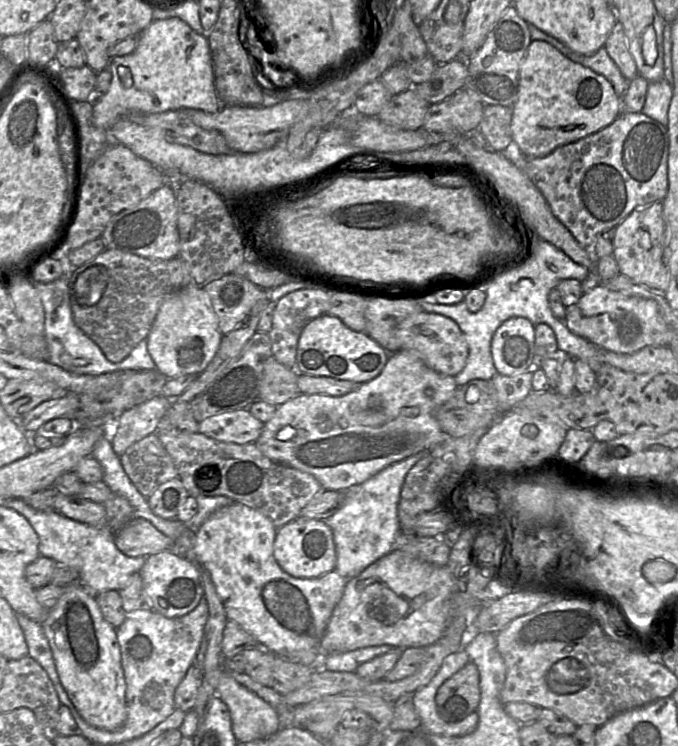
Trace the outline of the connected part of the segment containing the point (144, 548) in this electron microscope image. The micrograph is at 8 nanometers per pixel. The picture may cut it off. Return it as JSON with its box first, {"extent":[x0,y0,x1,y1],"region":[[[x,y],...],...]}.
{"extent":[113,517,175,557],"region":[[[134,517],[113,536],[117,548],[129,557],[148,557],[162,551],[175,551],[174,540],[161,533],[153,524]]]}

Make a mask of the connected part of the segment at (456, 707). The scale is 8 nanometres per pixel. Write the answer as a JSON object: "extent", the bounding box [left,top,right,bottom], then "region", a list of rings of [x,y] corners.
{"extent":[435,662,480,723],"region":[[[472,662],[448,678],[435,696],[438,715],[448,723],[463,720],[477,710],[479,703],[480,675]]]}

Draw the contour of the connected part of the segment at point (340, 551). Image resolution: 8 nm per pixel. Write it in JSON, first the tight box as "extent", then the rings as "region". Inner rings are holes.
{"extent":[325,451,428,578],"region":[[[422,451],[396,462],[365,482],[343,491],[343,501],[336,512],[325,519],[332,530],[336,549],[335,570],[344,578],[359,575],[369,565],[397,547],[399,537],[398,503],[404,479],[409,470],[428,451]]]}

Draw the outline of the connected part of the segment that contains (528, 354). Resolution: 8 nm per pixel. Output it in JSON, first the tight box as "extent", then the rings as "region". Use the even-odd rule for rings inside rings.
{"extent":[491,317,536,376],"region":[[[512,317],[496,330],[491,354],[497,373],[512,376],[536,366],[535,325],[524,317]]]}

